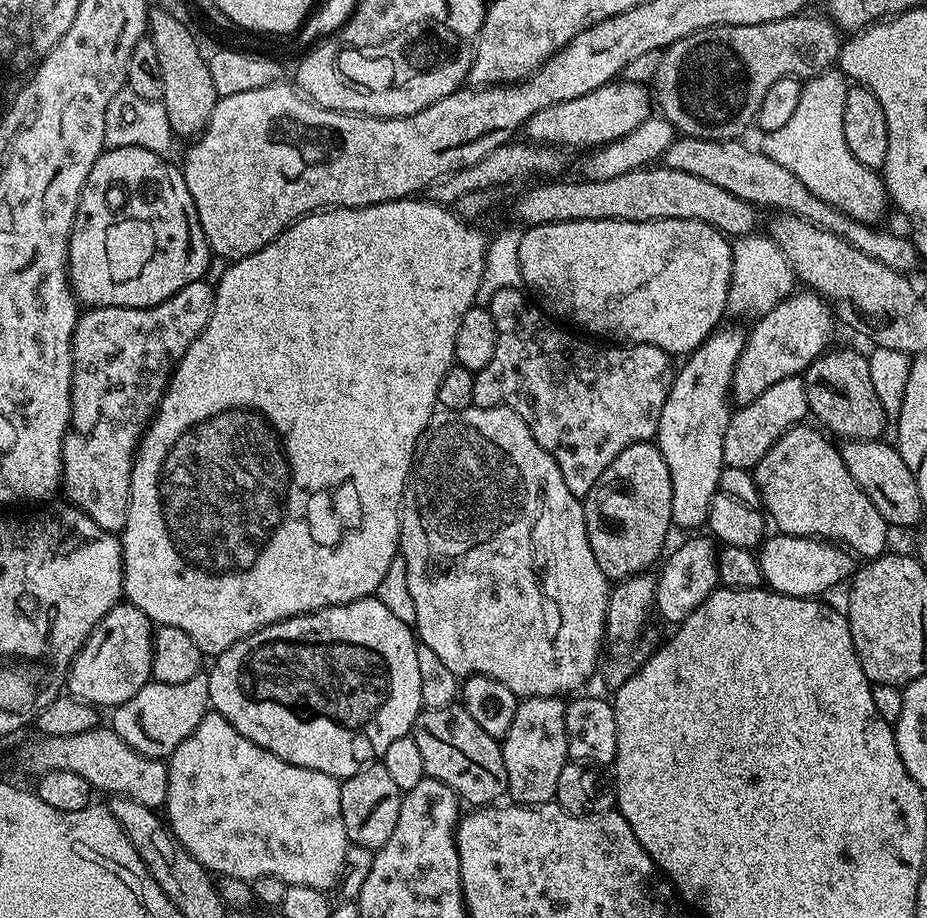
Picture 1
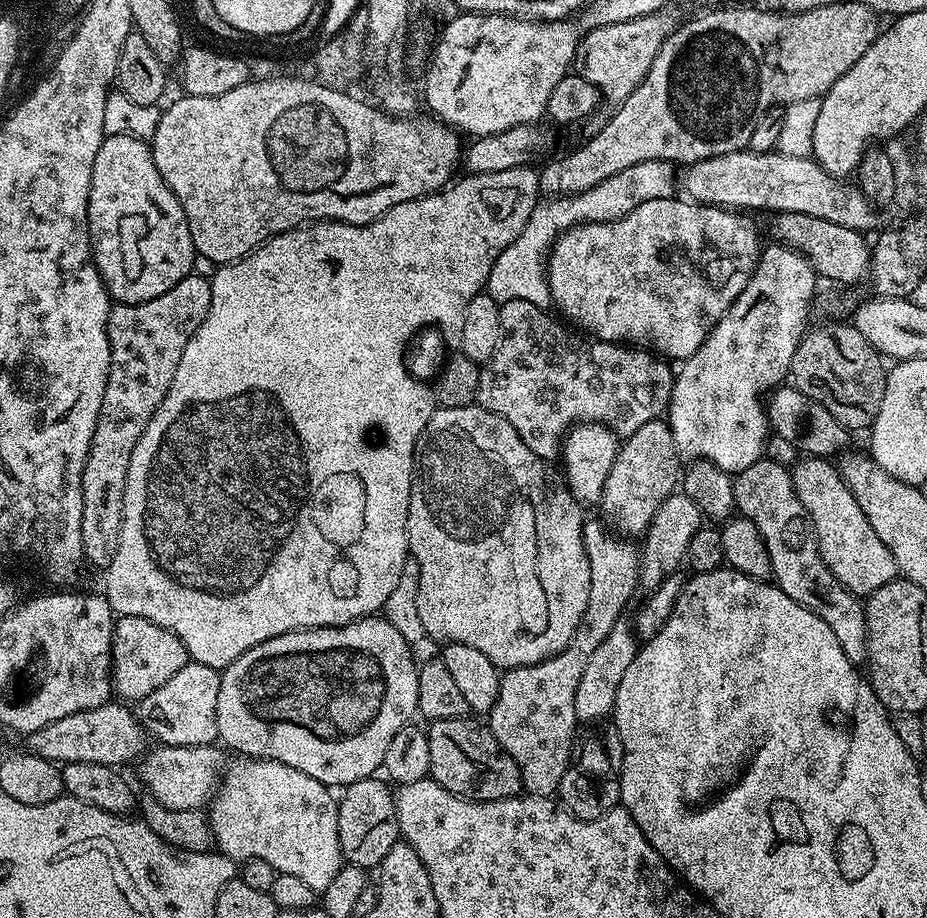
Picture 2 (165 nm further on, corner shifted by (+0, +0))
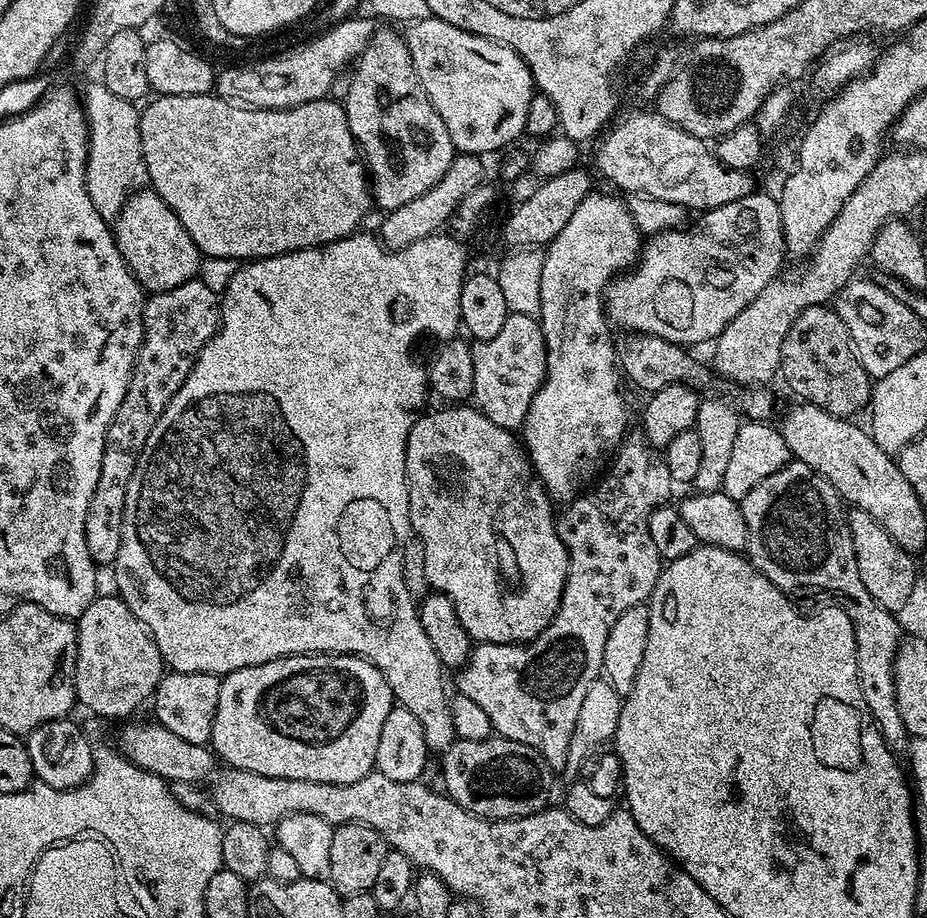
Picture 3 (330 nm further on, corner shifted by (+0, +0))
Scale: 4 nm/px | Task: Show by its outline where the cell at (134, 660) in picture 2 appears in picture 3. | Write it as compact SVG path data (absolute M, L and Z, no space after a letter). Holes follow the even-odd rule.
M97 595L90 606L75 621L76 626L76 698L79 707L89 708L96 716L105 716L108 720L120 720L140 707L147 705L156 694L158 682L166 674L166 665L150 630L126 606L119 595Z

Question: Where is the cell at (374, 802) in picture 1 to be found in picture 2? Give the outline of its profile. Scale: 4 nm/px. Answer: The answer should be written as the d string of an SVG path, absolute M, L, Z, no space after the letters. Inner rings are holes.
M369 778L347 785L341 791L344 793L339 793L336 805L340 855L347 863L365 870L379 866L382 858L386 858L390 846L394 846L401 839L393 789L388 789L389 785L381 780Z

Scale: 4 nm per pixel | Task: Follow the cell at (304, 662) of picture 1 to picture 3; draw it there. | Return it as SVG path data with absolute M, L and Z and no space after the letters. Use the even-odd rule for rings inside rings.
M314 652L306 656L274 658L270 662L262 662L258 666L246 666L242 670L234 670L221 679L218 690L218 710L214 714L214 730L210 747L227 767L250 770L254 774L266 774L270 778L298 778L299 780L330 782L331 784L358 782L358 778L366 778L366 774L375 769L378 737L382 734L386 714L390 714L393 706L394 697L382 670L378 670L378 666L374 666L361 656L347 656L337 652Z

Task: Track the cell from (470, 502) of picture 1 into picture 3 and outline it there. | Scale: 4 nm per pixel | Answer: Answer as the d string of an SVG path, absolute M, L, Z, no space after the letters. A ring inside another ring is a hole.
M444 406L441 412L425 411L412 423L406 442L406 478L408 479L408 513L412 523L411 531L422 542L426 554L426 578L431 591L446 594L458 610L458 619L473 641L486 644L510 644L534 639L545 626L551 624L554 614L560 608L560 599L568 577L568 551L556 529L554 502L544 489L544 483L536 477L536 470L528 459L528 453L509 429L494 426L475 406Z

